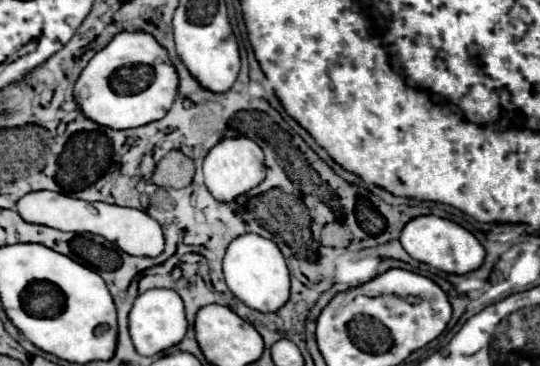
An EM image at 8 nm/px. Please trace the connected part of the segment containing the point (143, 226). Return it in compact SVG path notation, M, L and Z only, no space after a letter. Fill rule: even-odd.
M34 191L24 195L18 201L16 211L26 223L46 225L58 231L100 235L130 255L158 257L164 251L164 235L162 235L160 223L138 209L126 209L126 207L108 205L108 203L86 203L86 201L74 199L62 193L54 193L54 191Z

